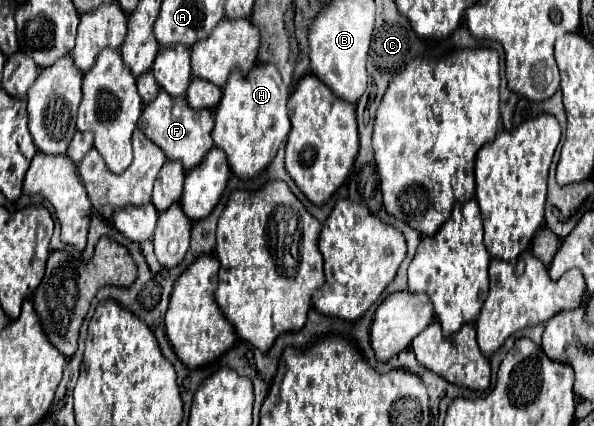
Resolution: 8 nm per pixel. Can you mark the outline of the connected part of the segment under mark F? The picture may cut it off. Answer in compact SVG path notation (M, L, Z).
M162 88L158 92L158 96L150 104L144 106L142 116L138 120L138 128L142 128L142 132L148 136L148 140L152 140L156 146L160 146L168 160L180 160L186 170L194 168L206 156L206 152L214 146L214 142L210 140L212 126L214 126L212 110L190 108L182 96L174 98Z

